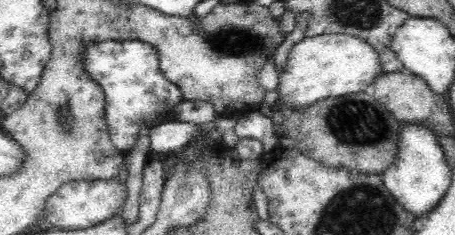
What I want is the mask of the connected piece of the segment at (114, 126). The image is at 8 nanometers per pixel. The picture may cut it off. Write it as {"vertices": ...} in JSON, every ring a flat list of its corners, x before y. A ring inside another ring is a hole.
{"vertices":[[104,40,101,43,87,46,85,52,85,69,89,75,102,85,105,99,105,117,107,130,115,148,120,153,128,151,137,142,138,132,143,126,151,125,151,128,161,124,157,117,163,113,163,122,175,119,174,107,182,102,182,91,177,84,167,80,160,72,158,56,155,47,140,40]]}

